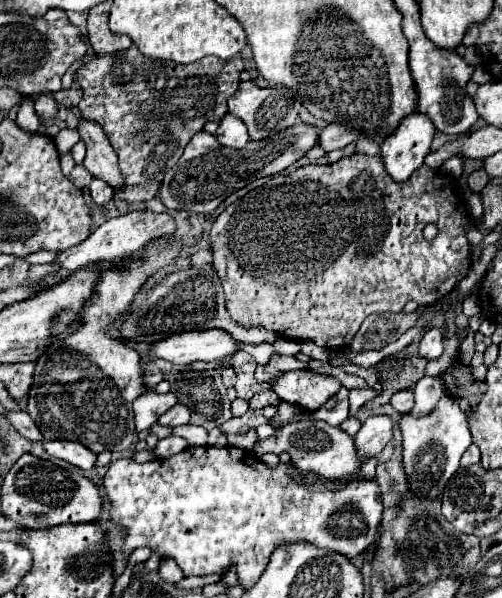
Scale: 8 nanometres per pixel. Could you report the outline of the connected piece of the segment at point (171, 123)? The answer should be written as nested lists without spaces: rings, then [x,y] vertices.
[[[131,46],[125,52],[95,56],[75,72],[75,80],[83,90],[83,98],[79,108],[83,118],[101,124],[107,134],[115,154],[119,156],[119,168],[127,180],[127,186],[115,194],[115,198],[127,202],[147,202],[157,196],[161,180],[165,176],[167,164],[175,164],[193,134],[203,130],[203,126],[211,120],[221,120],[227,114],[225,102],[239,86],[239,74],[243,70],[243,58],[237,54],[233,62],[221,62],[221,58],[201,58],[201,62],[193,64],[177,64],[165,60],[145,58],[137,46]]]

